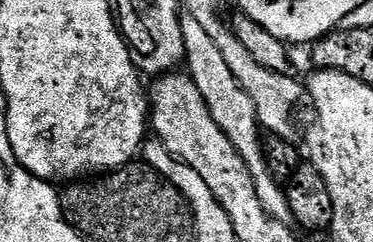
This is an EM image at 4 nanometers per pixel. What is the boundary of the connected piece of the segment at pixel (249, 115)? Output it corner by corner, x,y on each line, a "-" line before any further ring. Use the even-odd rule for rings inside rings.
183,17
182,35
186,53
185,69
196,84
196,88
200,88
200,96
204,96
204,104
208,104
208,112
212,112
212,120
216,120
216,124
220,124
224,136
228,136
228,140
232,140
236,152
240,152
240,156
256,184
256,194
260,196
262,207
276,220
289,223
291,217
285,189
270,175
266,157
262,155
260,127
252,99
248,96
248,92
244,92
244,88
240,88
240,84
236,84
236,76
232,76
228,63
224,61
224,55
216,49
212,36
208,36
208,32
204,32
204,27
195,18

